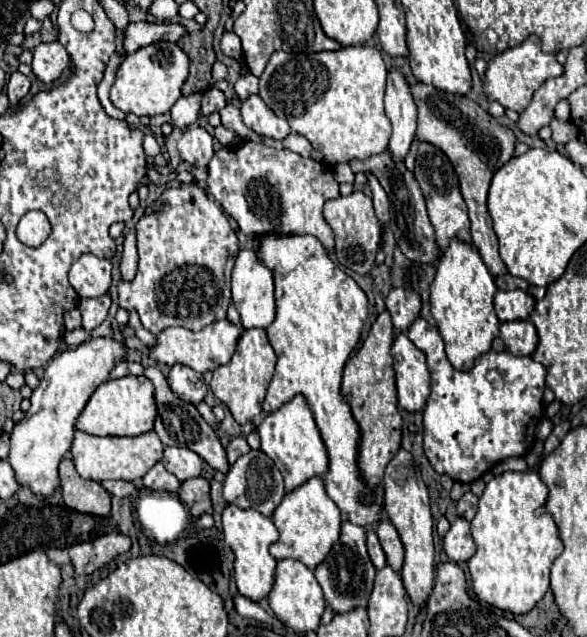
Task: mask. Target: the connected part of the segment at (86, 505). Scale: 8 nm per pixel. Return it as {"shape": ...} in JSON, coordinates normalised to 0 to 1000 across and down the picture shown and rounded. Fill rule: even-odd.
{"shape":[[[118,719],[104,722],[101,750],[104,750],[107,785],[118,797],[141,804],[141,807],[162,807],[162,810],[186,807],[189,801],[186,772],[169,757],[138,750],[124,732],[124,722]]]}

